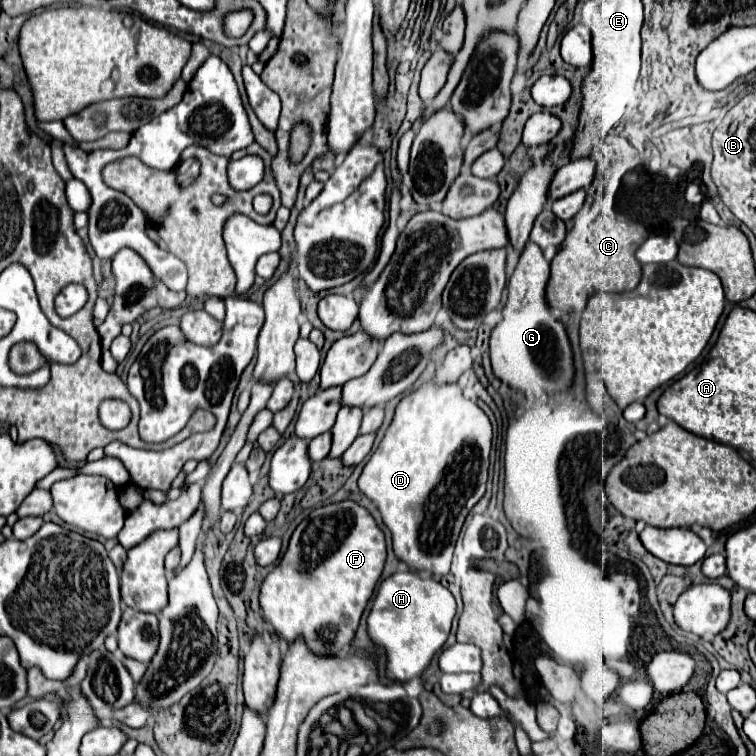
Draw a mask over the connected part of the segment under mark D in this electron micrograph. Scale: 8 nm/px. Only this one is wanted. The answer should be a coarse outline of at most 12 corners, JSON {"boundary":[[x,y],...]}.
{"boundary":[[399,402],[359,476],[411,570],[449,574],[485,494],[487,414]]}

